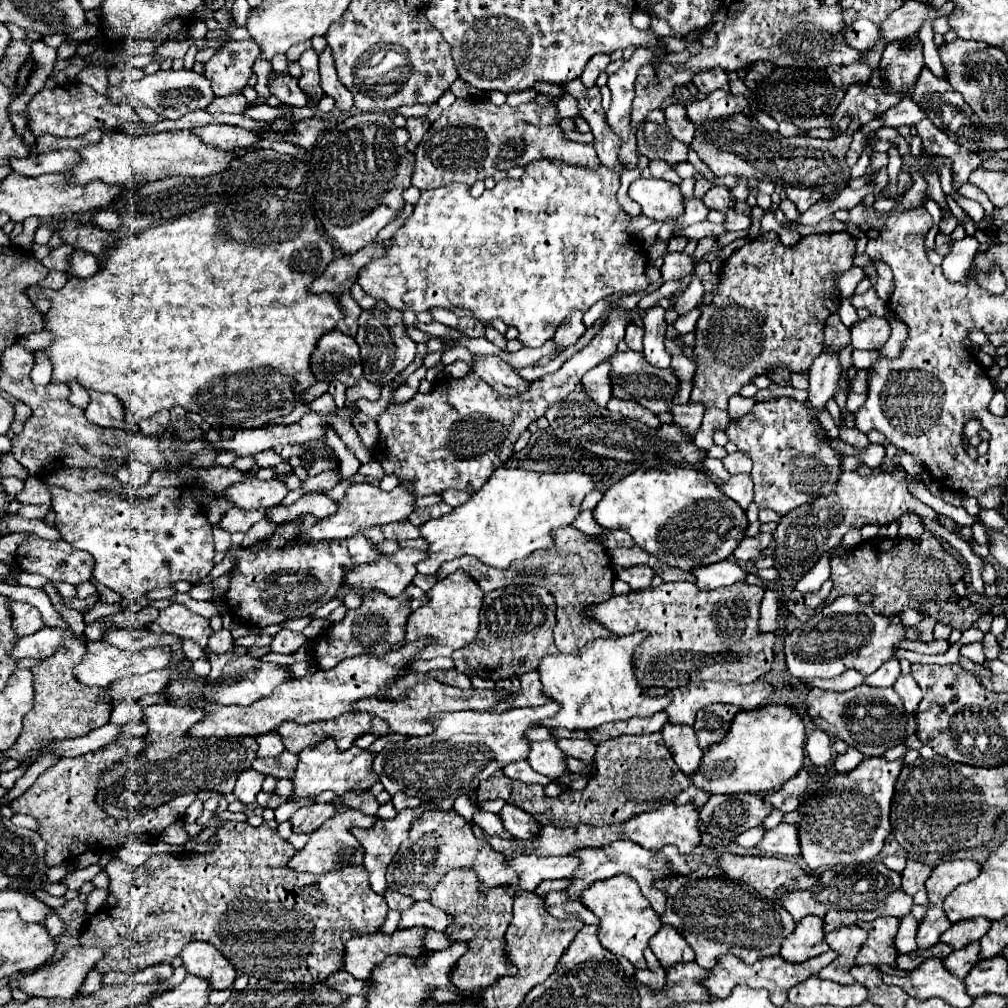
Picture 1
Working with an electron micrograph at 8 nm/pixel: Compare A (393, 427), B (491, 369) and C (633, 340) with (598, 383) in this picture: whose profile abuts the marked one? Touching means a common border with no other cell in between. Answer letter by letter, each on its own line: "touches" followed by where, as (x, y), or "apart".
A: touches (590, 369)
B: apart
C: apart

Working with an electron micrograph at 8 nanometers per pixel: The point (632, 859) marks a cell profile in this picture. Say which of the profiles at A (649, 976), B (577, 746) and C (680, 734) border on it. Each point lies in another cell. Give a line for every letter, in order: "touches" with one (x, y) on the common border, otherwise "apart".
A: apart
B: apart
C: apart

